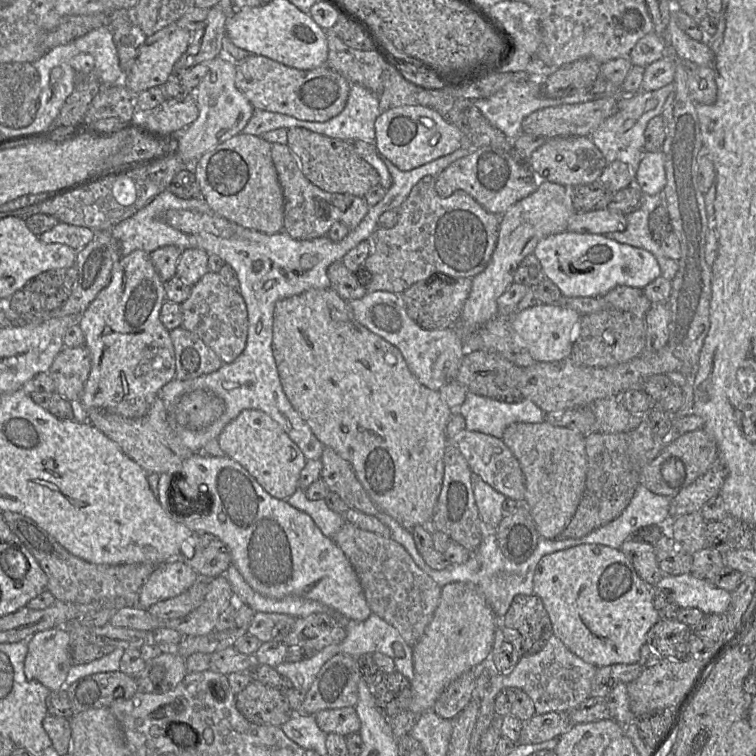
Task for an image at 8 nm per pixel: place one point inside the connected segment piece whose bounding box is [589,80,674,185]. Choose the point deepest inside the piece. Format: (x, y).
(620, 136)

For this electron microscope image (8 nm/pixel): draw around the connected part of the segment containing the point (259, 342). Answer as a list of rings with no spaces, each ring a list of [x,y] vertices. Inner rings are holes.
[[[464,135],[464,145],[451,154],[437,158],[429,163],[421,165],[410,171],[401,171],[386,158],[382,158],[392,178],[391,187],[386,190],[385,196],[369,210],[357,227],[350,230],[347,236],[339,242],[332,241],[327,235],[310,239],[298,240],[292,238],[285,231],[275,234],[265,234],[253,229],[237,225],[236,234],[231,237],[221,237],[210,232],[187,234],[171,227],[165,221],[165,213],[168,210],[190,210],[198,214],[213,213],[201,195],[190,199],[182,199],[175,196],[168,189],[157,195],[149,204],[138,211],[132,217],[120,222],[110,229],[112,236],[120,243],[121,257],[127,256],[134,250],[143,250],[151,253],[164,246],[175,246],[180,250],[189,248],[202,249],[209,255],[216,254],[230,265],[236,272],[239,280],[239,293],[243,297],[248,313],[248,335],[243,352],[231,363],[223,363],[215,372],[205,374],[190,380],[178,380],[174,378],[164,385],[158,397],[162,399],[166,412],[166,420],[172,430],[179,436],[182,443],[194,453],[202,453],[204,446],[212,439],[217,439],[227,424],[234,420],[243,410],[260,410],[269,415],[285,431],[289,438],[299,447],[306,460],[320,459],[325,445],[320,442],[312,432],[307,422],[294,409],[286,396],[280,381],[278,368],[272,352],[273,341],[273,314],[277,301],[300,294],[309,289],[327,289],[331,282],[327,276],[328,267],[341,261],[345,254],[360,242],[370,240],[378,227],[378,218],[388,210],[397,210],[407,198],[411,189],[425,176],[437,176],[454,161],[469,155],[475,149]],[[262,261],[260,271],[255,272],[252,264]]]

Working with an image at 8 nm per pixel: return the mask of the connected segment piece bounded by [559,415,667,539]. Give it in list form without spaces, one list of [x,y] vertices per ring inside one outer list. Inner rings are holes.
[[[646,415],[633,430],[614,434],[592,432],[585,437],[586,485],[572,520],[559,537],[562,539],[582,538],[616,519],[628,506],[640,484],[642,468],[662,451],[667,441],[653,433]]]

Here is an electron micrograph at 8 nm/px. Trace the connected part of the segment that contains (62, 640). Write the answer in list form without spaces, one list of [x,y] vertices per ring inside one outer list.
[[[55,627],[35,633],[27,640],[28,652],[24,673],[28,680],[36,680],[50,691],[64,687],[72,666],[73,636],[65,627]]]

